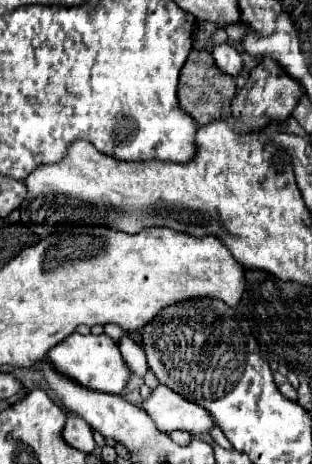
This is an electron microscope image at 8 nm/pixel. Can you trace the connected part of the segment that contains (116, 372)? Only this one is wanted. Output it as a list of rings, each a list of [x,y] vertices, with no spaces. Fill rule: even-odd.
[[[74,332],[66,340],[56,344],[46,354],[46,360],[54,366],[56,372],[70,378],[72,382],[76,382],[76,384],[80,384],[84,388],[96,390],[96,392],[106,392],[106,394],[120,394],[122,388],[126,386],[128,376],[130,376],[130,370],[124,364],[116,342],[106,334],[82,336],[82,334]]]

